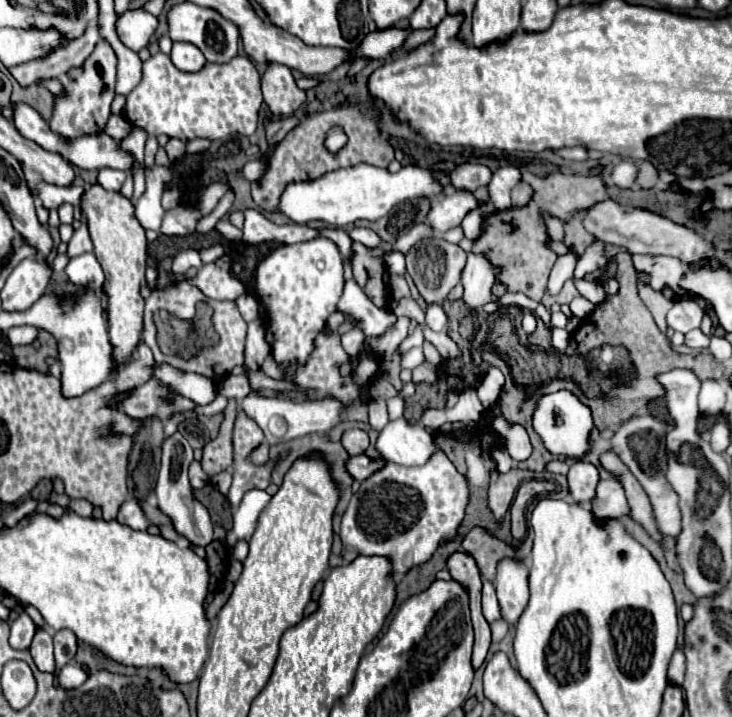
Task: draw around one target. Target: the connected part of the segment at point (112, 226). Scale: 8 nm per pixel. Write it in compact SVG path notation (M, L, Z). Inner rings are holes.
M91 185L89 189L85 189L83 197L81 197L81 213L87 221L89 227L89 235L91 241L95 245L95 257L101 263L103 271L105 271L105 291L109 295L109 337L111 337L111 345L115 347L113 355L119 363L127 361L139 341L139 333L143 329L143 297L139 295L139 287L145 281L145 261L147 261L147 237L145 237L145 229L141 227L141 223L137 223L137 219L133 219L133 203L131 199L125 199L121 193L117 191L105 191L101 185Z

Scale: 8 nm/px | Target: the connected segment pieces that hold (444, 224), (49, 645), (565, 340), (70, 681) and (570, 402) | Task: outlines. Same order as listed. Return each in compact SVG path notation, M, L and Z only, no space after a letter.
M457 191L437 199L437 203L433 203L427 217L433 225L433 231L441 235L453 227L459 227L463 219L477 207L479 207L479 201L473 197L473 193Z
M37 629L35 639L31 643L31 655L41 671L55 671L53 659L53 637L45 629Z
M553 328L551 330L551 335L553 348L560 353L563 353L569 345L571 334L569 334L565 329Z
M69 663L69 665L65 665L65 667L59 671L59 681L61 681L61 685L63 685L65 689L75 689L75 687L83 685L85 679L87 679L87 673L85 673L85 669L83 669L81 665L77 665L77 663Z
M561 389L555 393L541 395L537 399L535 411L533 411L533 429L541 437L543 445L553 455L565 455L571 459L581 459L589 451L589 437L595 429L591 409L569 389Z

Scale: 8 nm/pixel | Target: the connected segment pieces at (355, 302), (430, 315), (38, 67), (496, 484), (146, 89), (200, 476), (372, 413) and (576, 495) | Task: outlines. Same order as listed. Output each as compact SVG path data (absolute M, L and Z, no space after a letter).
M353 279L345 283L337 309L347 313L349 321L359 321L359 327L365 331L365 335L385 335L397 323L395 313L391 309L385 311L375 307Z
M427 305L425 309L425 323L429 325L429 329L433 331L441 331L441 323L445 323L445 315L443 315L443 309L441 305Z
M89 25L81 37L71 39L69 43L63 43L63 47L53 49L51 53L47 53L41 59L33 59L33 61L17 65L9 71L21 85L31 85L37 79L65 77L69 69L79 67L89 57L89 53L93 51L97 41L99 41L97 27Z
M513 467L509 473L501 475L497 471L491 473L491 481L489 481L489 489L487 489L487 501L491 511L495 513L497 519L501 519L505 515L505 511L509 509L517 487L525 481L525 471Z
M165 53L143 63L141 83L127 95L125 119L157 137L169 133L183 143L193 139L219 141L229 135L253 135L263 103L261 77L249 57L233 57L229 63L207 63L197 73L179 71Z
M193 461L193 463L191 463L191 467L189 467L189 481L191 481L191 485L193 485L195 489L203 487L203 485L209 481L209 477L203 473L199 461Z
M369 401L369 423L377 431L381 431L381 427L385 427L385 423L389 423L385 401Z
M575 461L567 473L569 497L577 503L589 505L595 499L595 489L599 483L599 469L585 461Z

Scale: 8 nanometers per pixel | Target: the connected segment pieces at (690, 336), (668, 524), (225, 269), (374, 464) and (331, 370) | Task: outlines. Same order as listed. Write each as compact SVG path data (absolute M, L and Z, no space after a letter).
M693 329L685 335L685 345L691 347L693 351L703 351L709 347L709 343L711 343L711 337L705 335L701 329Z
M639 415L615 431L615 435L611 437L611 447L619 455L619 459L629 467L629 471L639 479L645 493L649 495L659 531L663 535L677 537L681 531L681 513L677 505L677 493L665 479L665 467L667 467L665 433L667 433L665 425L659 425L659 421L655 421L651 415Z
M227 255L203 265L195 277L185 281L199 287L209 299L235 301L245 293L245 285L231 273L231 260Z
M365 453L357 455L357 457L349 457L347 461L347 469L349 473L357 479L357 481L365 481L369 475L373 475L373 471L379 471L381 467L385 467L385 459L371 459Z
M321 333L317 337L321 345L319 357L311 357L305 367L297 371L295 385L303 387L309 393L309 399L319 399L325 395L335 395L345 405L351 405L359 399L359 387L353 385L353 377L341 377L339 365L349 361L349 355L341 347L337 333Z

